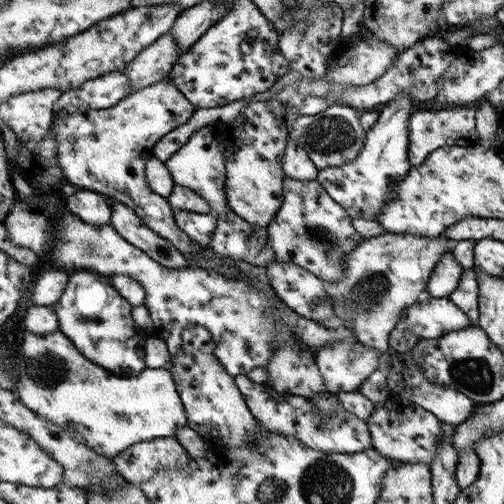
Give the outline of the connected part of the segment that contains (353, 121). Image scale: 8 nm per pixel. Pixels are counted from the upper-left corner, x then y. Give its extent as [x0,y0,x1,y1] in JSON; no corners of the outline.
[288,106,364,169]

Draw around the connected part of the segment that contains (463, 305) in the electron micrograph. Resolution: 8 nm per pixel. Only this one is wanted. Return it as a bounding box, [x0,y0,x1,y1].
[447,269,478,325]

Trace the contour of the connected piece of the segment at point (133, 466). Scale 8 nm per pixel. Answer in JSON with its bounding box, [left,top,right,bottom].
[110,436,191,485]

